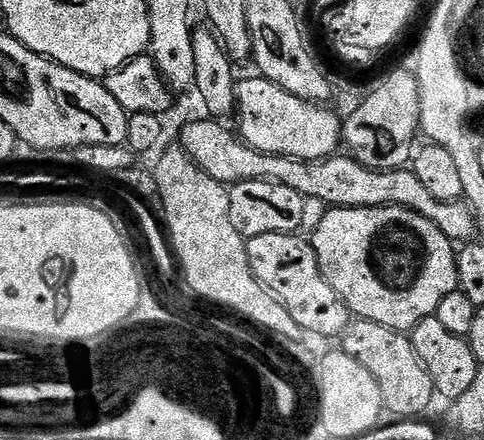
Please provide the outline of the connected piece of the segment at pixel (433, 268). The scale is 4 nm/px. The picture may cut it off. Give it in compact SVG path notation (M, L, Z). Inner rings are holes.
M402 206L379 208L326 209L319 228L311 235L315 256L323 276L358 319L383 324L392 330L412 332L424 318L436 315L443 296L458 289L457 255L455 244L427 216L411 212Z

